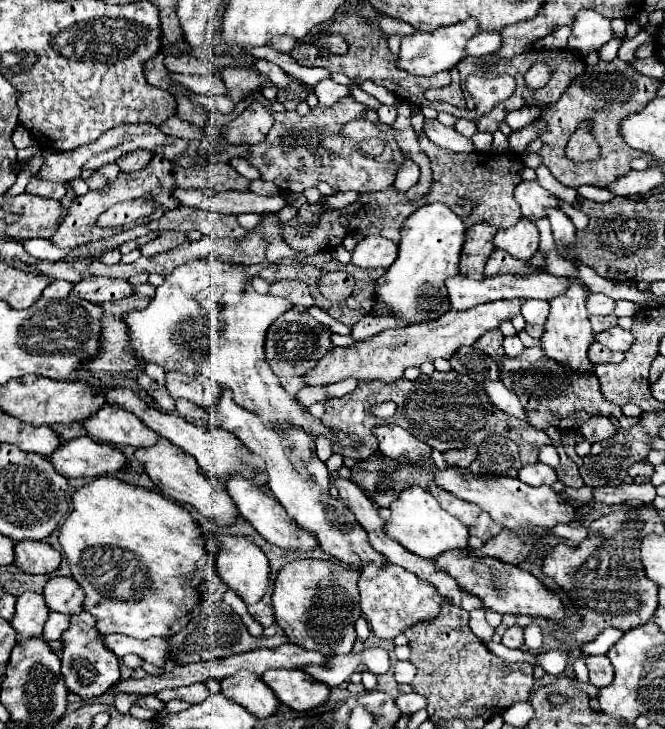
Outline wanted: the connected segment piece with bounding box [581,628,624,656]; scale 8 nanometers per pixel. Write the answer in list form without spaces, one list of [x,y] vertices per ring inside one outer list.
[[[607,628],[592,642],[581,647],[581,654],[598,655],[607,654],[610,648],[623,636],[624,632],[616,628]]]

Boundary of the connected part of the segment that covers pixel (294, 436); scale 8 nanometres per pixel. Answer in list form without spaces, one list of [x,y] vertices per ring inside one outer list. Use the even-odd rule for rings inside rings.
[[[229,390],[223,392],[217,414],[221,418],[221,428],[233,432],[253,454],[265,460],[265,472],[269,478],[267,484],[273,496],[301,528],[317,534],[319,546],[325,554],[353,568],[363,568],[369,562],[375,566],[387,564],[387,558],[373,550],[363,526],[359,526],[351,510],[347,510],[341,500],[333,500],[329,496],[327,466],[317,458],[315,442],[303,430],[287,428],[289,432],[279,434],[267,426],[261,426],[261,420],[255,414],[249,414],[249,410],[243,410],[233,402],[233,398],[229,398]]]

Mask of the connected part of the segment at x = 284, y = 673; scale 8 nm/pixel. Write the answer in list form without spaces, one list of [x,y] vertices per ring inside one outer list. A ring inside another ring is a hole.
[[[267,670],[261,680],[275,692],[281,704],[297,712],[309,712],[329,700],[331,688],[313,680],[303,670]]]

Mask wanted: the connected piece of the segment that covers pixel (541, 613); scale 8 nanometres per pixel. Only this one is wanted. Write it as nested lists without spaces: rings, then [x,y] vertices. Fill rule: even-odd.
[[[449,552],[437,558],[437,566],[447,570],[457,584],[469,594],[477,596],[487,610],[495,610],[501,614],[527,614],[535,618],[547,620],[563,620],[567,610],[561,602],[561,596],[549,590],[543,582],[539,582],[531,572],[519,566],[505,566],[503,562],[493,562],[493,558],[469,558],[467,552]]]

